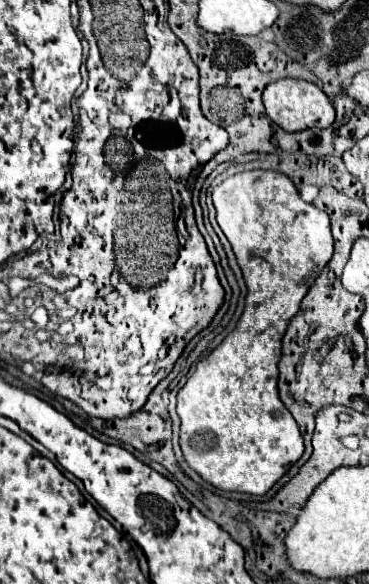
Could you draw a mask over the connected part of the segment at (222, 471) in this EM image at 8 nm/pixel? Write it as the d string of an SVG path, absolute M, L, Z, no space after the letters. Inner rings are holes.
M242 171L228 177L212 191L218 225L228 237L244 281L248 285L244 313L226 339L196 365L194 375L178 391L176 413L180 417L180 447L186 463L210 485L222 491L264 495L304 453L298 423L278 397L278 361L282 337L290 319L298 313L300 301L312 287L316 275L328 265L334 253L330 219L324 211L300 199L294 183L278 171Z

